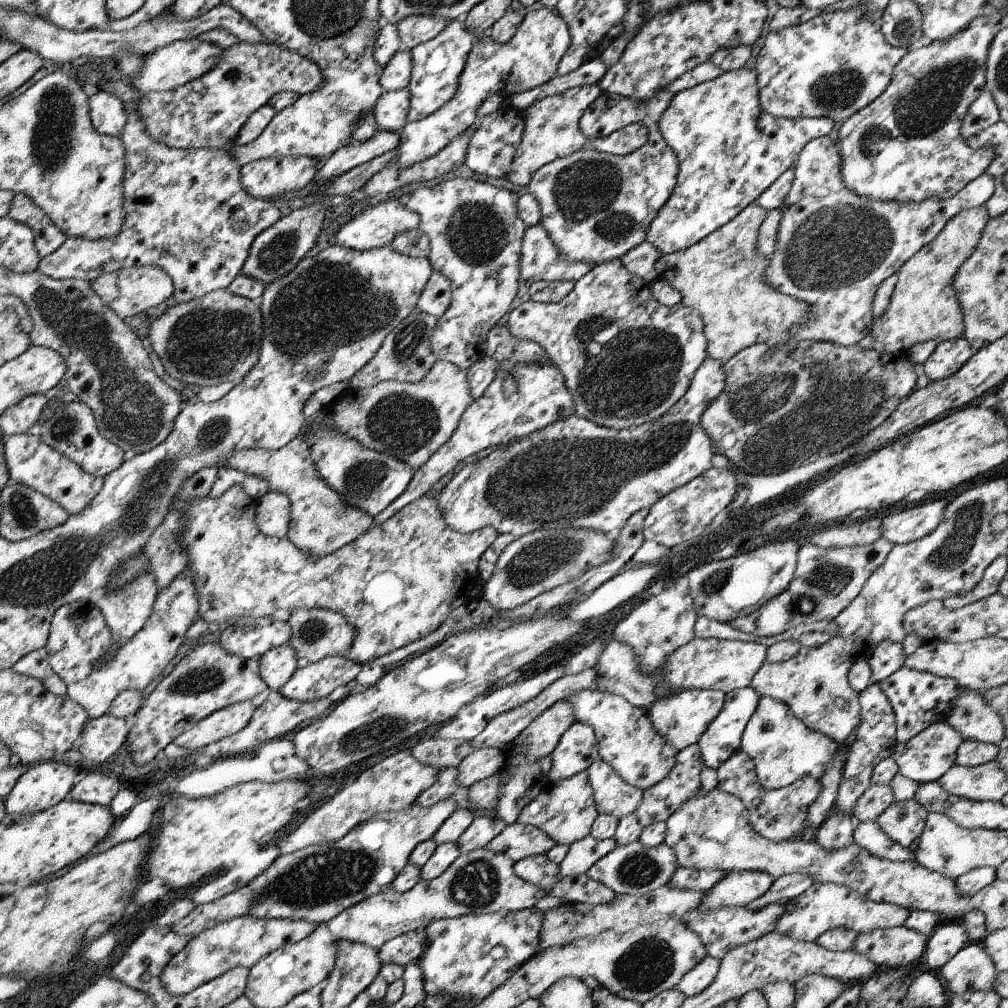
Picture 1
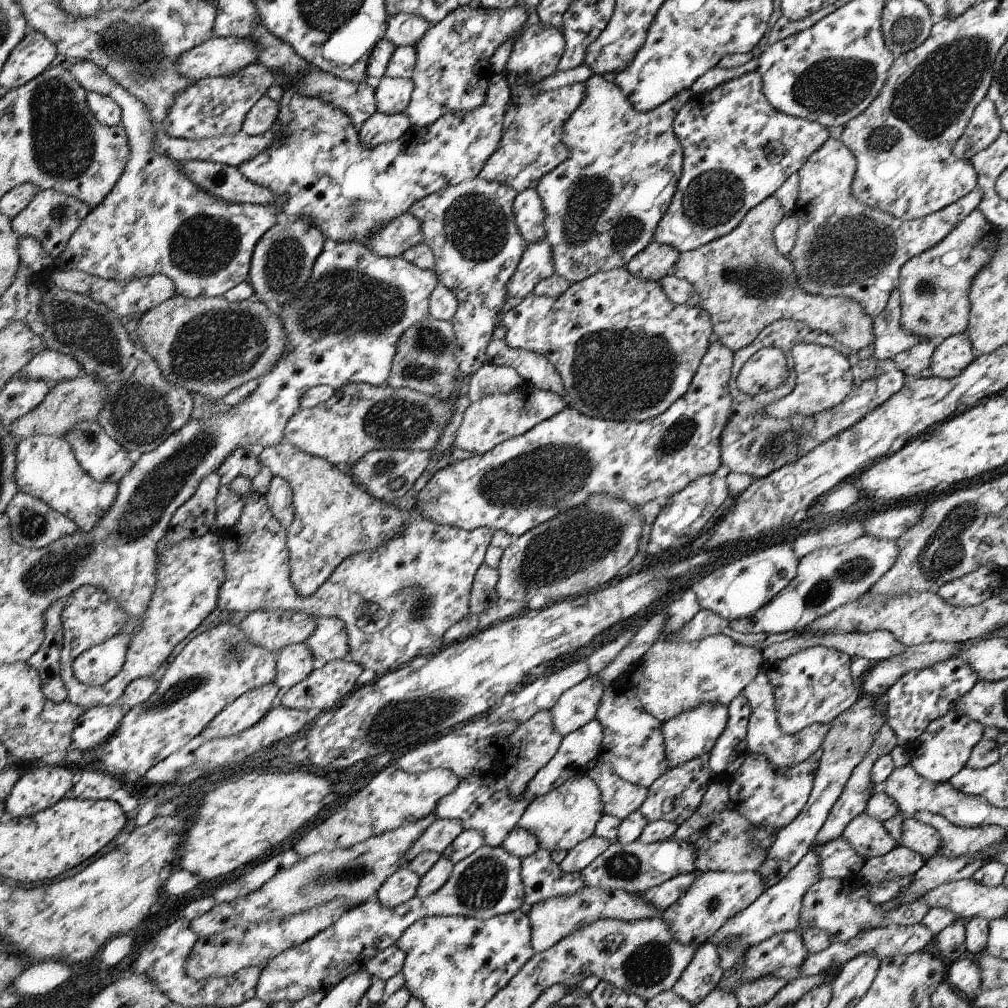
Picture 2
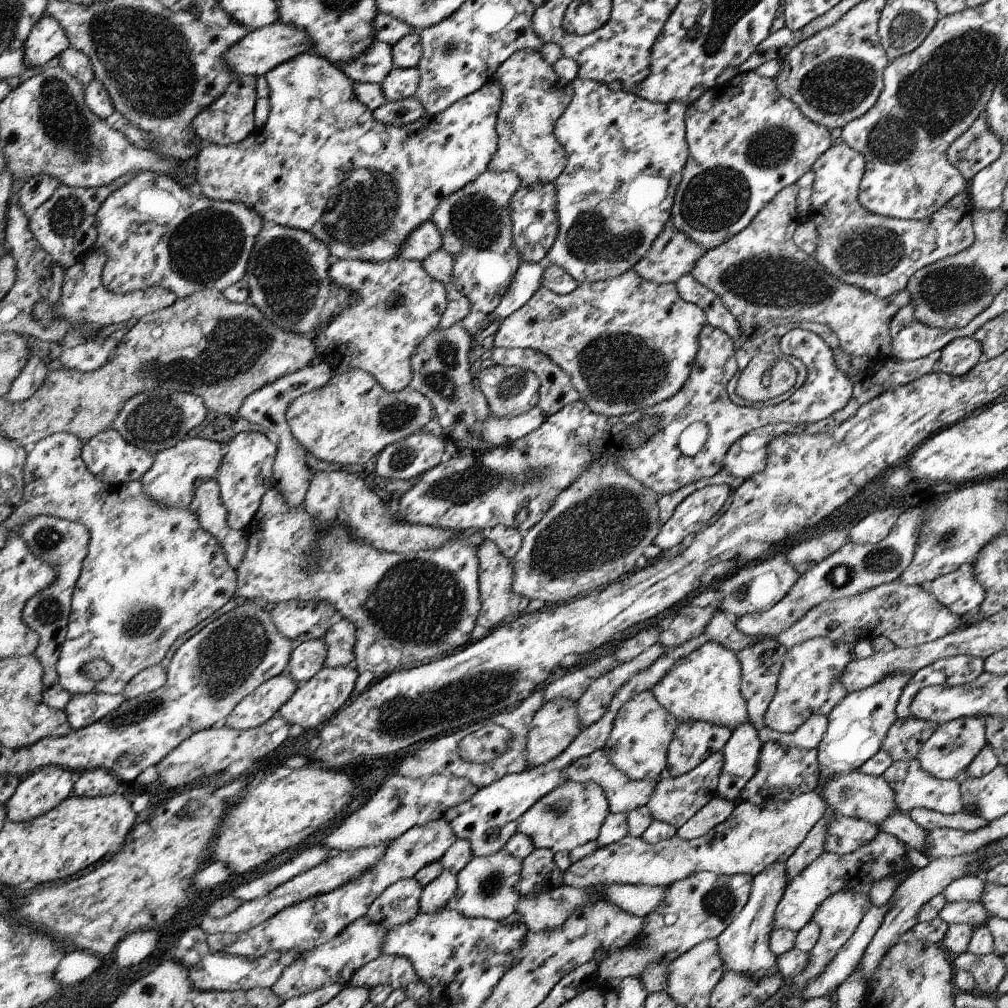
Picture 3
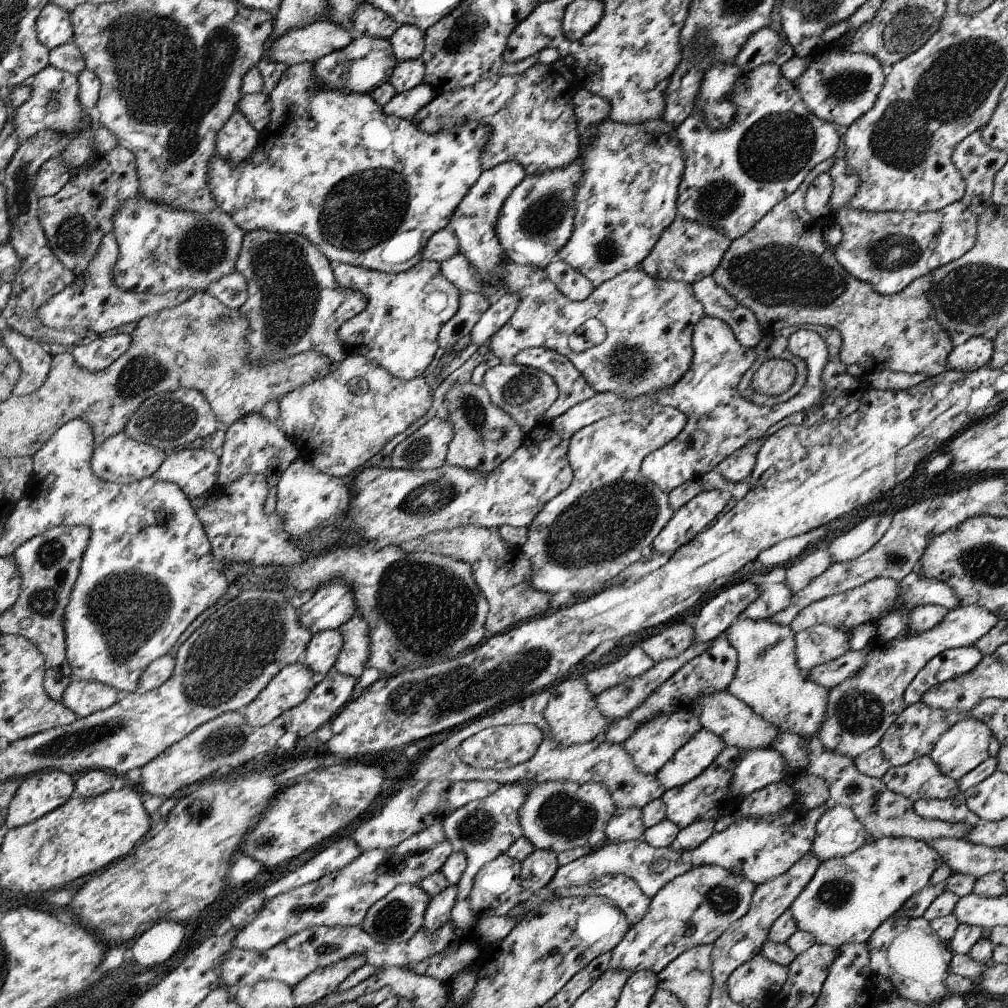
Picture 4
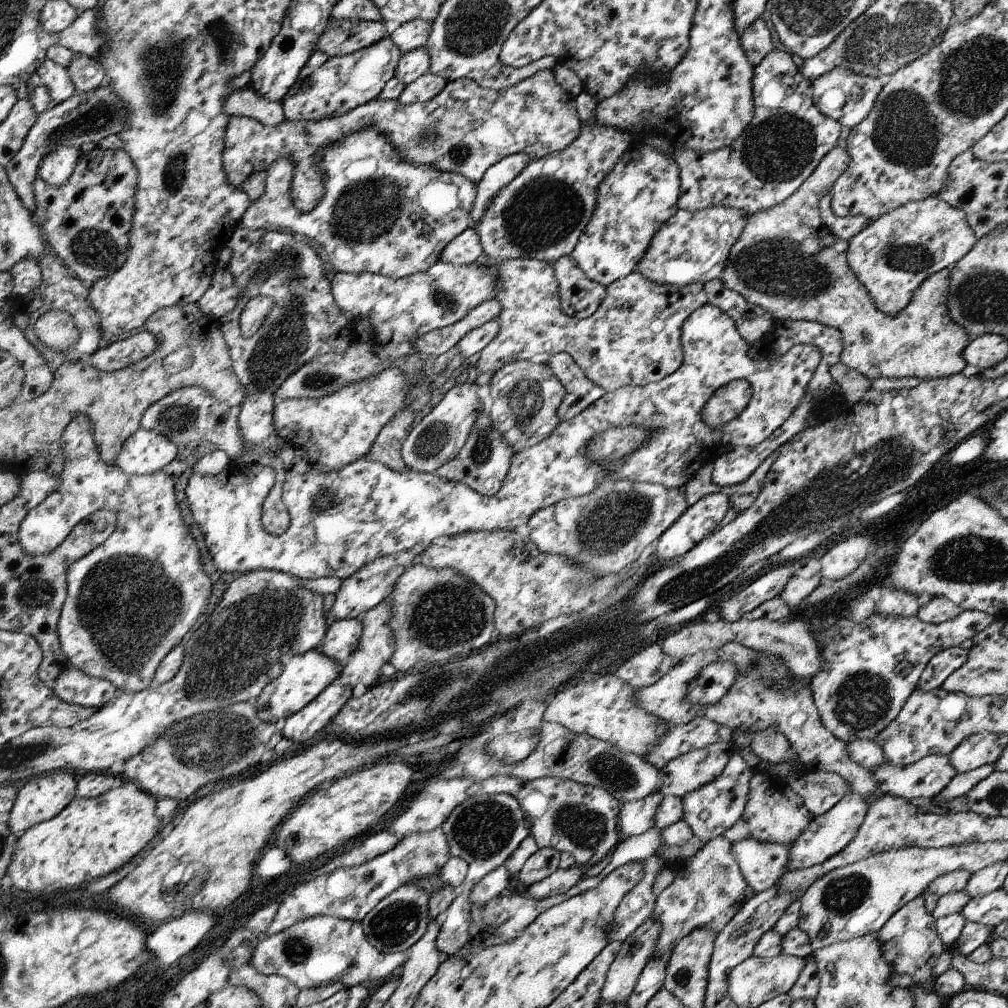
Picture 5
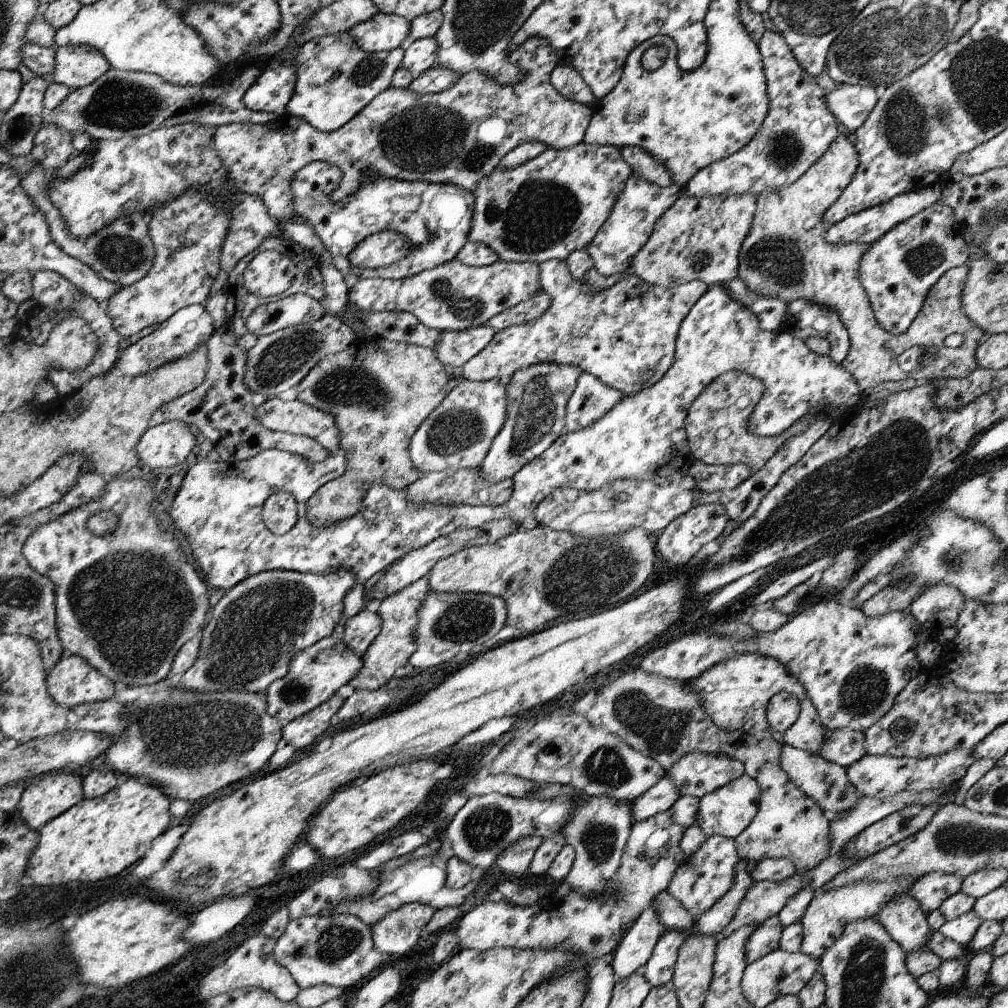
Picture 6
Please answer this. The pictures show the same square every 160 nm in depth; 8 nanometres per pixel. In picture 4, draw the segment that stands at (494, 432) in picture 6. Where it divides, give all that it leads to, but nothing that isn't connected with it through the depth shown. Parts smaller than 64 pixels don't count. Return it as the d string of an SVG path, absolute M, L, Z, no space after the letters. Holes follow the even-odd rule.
M434 416L407 438L390 456L395 469L430 470L446 464L455 429L448 417Z

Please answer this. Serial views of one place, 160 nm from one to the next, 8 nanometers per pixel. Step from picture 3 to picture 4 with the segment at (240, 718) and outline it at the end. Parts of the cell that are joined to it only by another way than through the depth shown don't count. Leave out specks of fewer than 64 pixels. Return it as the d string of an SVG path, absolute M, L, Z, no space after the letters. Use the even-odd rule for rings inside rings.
M301 660L282 669L267 688L242 710L246 722L253 727L261 727L302 704L318 685L312 679L314 673Z

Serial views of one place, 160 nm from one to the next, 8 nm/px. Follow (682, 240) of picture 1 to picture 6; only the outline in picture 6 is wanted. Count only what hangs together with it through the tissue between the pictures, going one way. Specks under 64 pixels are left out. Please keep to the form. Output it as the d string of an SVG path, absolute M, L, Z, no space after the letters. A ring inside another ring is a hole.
M769 26L764 31L764 34L759 38L758 45L759 50L764 50L763 67L764 70L768 70L767 90L772 90L772 114L767 114L768 122L763 122L763 126L759 132L756 133L755 136L752 137L752 140L742 150L739 150L738 153L731 154L728 158L723 158L719 161L713 162L711 165L708 165L707 168L702 169L698 174L696 174L696 176L685 186L683 194L692 195L696 198L707 197L708 195L732 196L739 194L755 194L758 196L760 193L787 188L787 186L798 181L799 178L802 177L803 174L806 173L807 170L827 152L830 146L835 142L836 137L838 137L838 124L836 124L837 118L832 116L832 111L828 114L829 106L827 105L826 94L824 94L822 88L816 84L814 77L811 74L808 74L808 71L803 69L798 59L792 54L790 44L787 42L787 39L783 37L783 34L780 34L774 27Z

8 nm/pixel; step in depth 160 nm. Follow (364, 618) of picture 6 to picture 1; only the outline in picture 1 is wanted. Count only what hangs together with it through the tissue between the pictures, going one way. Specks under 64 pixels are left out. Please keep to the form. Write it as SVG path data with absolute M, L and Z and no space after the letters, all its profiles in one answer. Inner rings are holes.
M288 643L269 650L259 658L264 682L270 691L279 691L291 680L292 675L299 668L299 657L295 647Z

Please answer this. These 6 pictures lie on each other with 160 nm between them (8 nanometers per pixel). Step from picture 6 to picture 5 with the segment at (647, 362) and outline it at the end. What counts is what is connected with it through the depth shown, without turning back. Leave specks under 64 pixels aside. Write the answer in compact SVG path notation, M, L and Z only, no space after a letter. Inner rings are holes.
M484 255L474 263L492 267L497 272L496 278L499 278L501 286L497 287L495 298L502 305L502 312L498 318L498 334L479 352L480 358L477 362L479 373L494 374L508 363L566 353L578 363L594 384L601 386L606 392L614 392L630 385L644 386L650 382L658 382L669 374L675 373L683 362L684 350L681 346L681 338L687 318L696 309L710 302L703 283L692 283L683 287L660 285L643 274L632 272L606 287L606 296L592 316L585 319L572 319L566 318L561 309L559 286L552 263L532 258L500 261Z

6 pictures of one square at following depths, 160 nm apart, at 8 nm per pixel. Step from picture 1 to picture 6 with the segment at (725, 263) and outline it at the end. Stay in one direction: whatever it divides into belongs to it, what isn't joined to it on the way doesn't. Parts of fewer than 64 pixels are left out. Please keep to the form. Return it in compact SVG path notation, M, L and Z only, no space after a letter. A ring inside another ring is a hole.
M840 134L827 152L794 184L760 193L754 224L743 242L737 277L746 283L748 290L759 295L777 296L787 304L804 299L831 308L849 334L850 346L840 363L854 375L860 392L886 381L907 378L928 383L970 377L979 366L978 348L986 334L963 309L963 290L971 272L968 265L944 273L928 293L926 303L907 332L893 335L879 325L859 274L868 245L856 241L838 246L827 241L823 214L843 196L858 168L859 153L854 143ZM956 332L964 337L962 345L956 348L944 346L944 340Z

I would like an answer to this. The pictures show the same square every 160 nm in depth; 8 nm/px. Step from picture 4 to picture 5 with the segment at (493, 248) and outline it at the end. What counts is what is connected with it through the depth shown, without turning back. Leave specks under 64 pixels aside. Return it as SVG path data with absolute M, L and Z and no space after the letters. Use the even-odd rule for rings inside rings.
M519 152L508 155L487 170L486 176L477 184L478 194L475 198L475 205L471 210L472 226L470 227L476 228L475 224L482 221L484 212L486 212L492 198L502 188L514 181L530 162L531 158L525 152Z

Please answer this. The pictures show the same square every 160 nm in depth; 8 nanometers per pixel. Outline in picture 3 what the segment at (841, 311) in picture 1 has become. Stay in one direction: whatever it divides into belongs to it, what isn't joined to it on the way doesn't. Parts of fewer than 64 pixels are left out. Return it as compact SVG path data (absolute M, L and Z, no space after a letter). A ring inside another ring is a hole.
M844 142L831 146L815 162L812 171L814 171L815 179L811 194L811 208L805 216L816 223L819 232L819 242L812 255L825 270L829 270L841 282L863 288L880 298L890 297L891 294L900 293L906 289L911 278L920 269L944 257L966 250L975 241L972 217L976 210L974 200L966 191L951 198L932 217L920 220L890 218L865 209L859 202L859 185L862 184L866 172L866 158L860 151L852 149Z

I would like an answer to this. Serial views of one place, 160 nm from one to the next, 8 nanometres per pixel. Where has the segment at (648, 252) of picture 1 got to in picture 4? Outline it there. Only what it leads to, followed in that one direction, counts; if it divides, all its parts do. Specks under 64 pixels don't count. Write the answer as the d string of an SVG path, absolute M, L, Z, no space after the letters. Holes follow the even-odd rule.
M680 216L672 222L672 230L668 230L668 234L659 239L660 246L656 246L656 250L651 250L648 262L644 262L644 266L640 266L641 269L652 278L684 281L691 285L715 272L733 241L716 227L692 222Z

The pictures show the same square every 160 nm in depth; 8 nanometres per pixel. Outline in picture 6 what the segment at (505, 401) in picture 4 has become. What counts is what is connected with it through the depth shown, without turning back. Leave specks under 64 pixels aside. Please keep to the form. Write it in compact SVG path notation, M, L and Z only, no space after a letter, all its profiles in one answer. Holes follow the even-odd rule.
M538 363L514 373L512 380L507 383L507 421L499 432L499 436L495 438L486 460L480 466L484 479L493 485L506 479L512 479L524 465L548 450L556 442L556 439L566 432L566 405L575 391L578 377L583 372L583 368L579 366Z

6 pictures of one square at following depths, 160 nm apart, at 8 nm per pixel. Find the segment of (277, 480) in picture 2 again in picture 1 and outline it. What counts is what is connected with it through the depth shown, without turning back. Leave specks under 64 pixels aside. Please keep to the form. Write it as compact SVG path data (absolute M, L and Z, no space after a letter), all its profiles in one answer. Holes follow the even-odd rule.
M268 491L257 499L256 524L265 535L282 538L287 536L291 502L286 493Z

